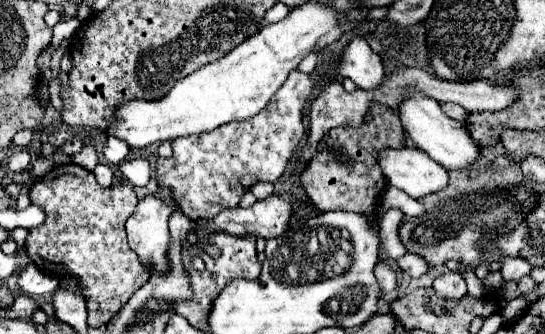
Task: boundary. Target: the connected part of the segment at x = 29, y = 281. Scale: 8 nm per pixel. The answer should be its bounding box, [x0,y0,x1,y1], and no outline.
[17,264,55,296]

